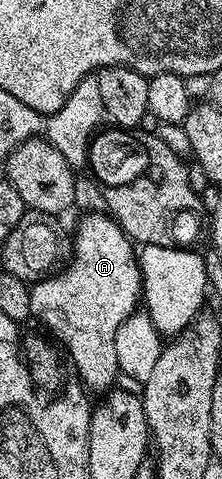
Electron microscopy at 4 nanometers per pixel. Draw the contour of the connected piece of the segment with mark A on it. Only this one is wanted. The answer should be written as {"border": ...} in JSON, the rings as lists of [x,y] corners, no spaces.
{"border":[[[83,214],[80,219],[79,227],[73,230],[73,261],[62,272],[31,286],[31,318],[40,318],[63,341],[62,349],[71,353],[71,362],[79,373],[78,381],[88,391],[107,392],[116,385],[115,378],[120,377],[115,351],[117,328],[121,328],[130,314],[136,313],[141,302],[139,259],[132,239],[118,221],[107,214]]]}

